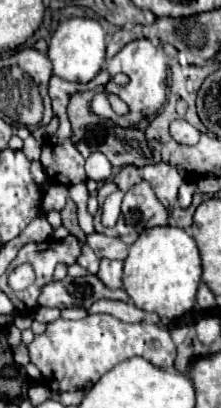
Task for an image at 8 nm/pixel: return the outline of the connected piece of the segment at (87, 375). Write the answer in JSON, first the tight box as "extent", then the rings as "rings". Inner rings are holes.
{"extent":[28,315,176,389],"rings":[[[88,315],[80,321],[56,319],[48,323],[46,333],[36,335],[28,347],[30,361],[44,371],[42,377],[48,379],[68,379],[68,389],[84,389],[88,383],[100,379],[114,365],[128,361],[134,355],[140,355],[154,363],[156,367],[170,369],[176,357],[176,345],[168,329],[162,329],[154,323],[122,323],[112,315]]]}

